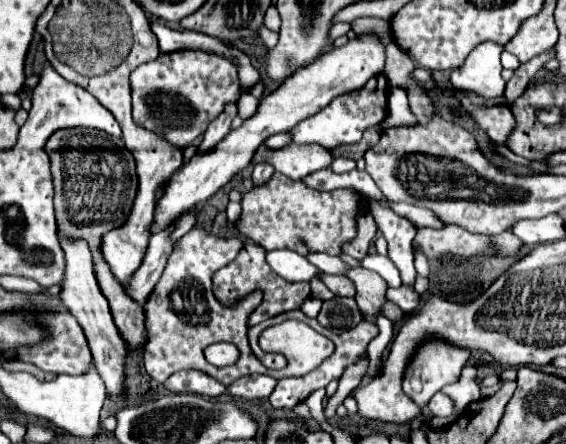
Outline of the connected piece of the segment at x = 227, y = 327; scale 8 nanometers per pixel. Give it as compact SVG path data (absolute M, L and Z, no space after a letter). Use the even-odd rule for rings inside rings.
M193 227L187 235L183 235L175 243L173 253L167 259L167 267L159 283L151 291L147 303L143 305L145 317L147 317L145 369L155 381L165 383L165 379L171 373L181 371L181 369L205 371L213 375L215 379L219 379L223 385L233 383L241 375L251 375L251 373L269 373L271 377L281 379L289 375L305 375L333 353L333 343L305 323L305 345L295 345L293 369L273 371L261 365L261 361L253 355L249 341L247 341L247 317L261 303L261 297L263 297L261 291L253 291L247 297L243 297L239 303L225 307L213 295L213 285L211 285L215 271L229 265L241 247L243 247L241 239L219 239L201 227ZM217 341L233 343L239 349L241 355L237 363L229 367L213 367L207 363L203 349Z

